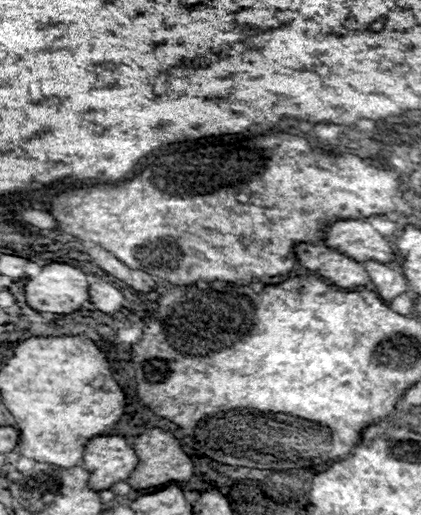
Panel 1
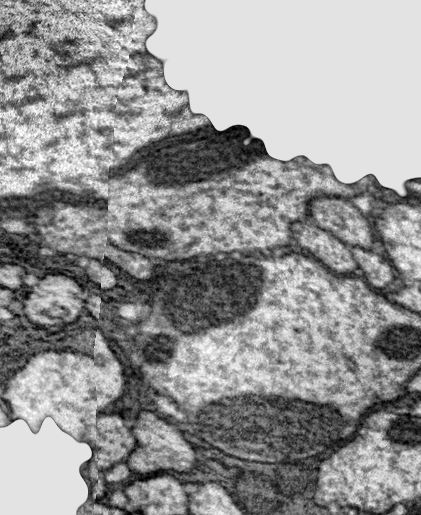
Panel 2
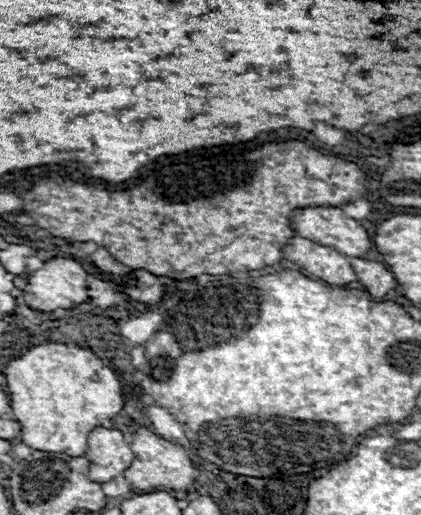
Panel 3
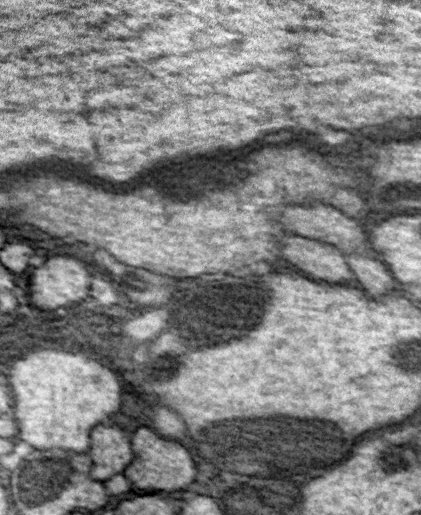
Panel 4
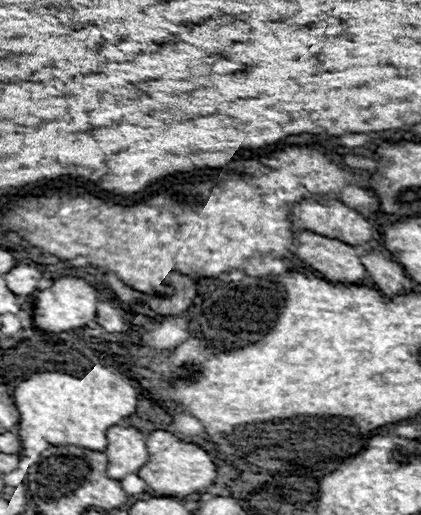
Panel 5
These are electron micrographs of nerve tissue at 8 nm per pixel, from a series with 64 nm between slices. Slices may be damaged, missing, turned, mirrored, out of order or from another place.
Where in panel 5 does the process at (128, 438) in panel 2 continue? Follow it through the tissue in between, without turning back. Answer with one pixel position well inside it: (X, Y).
(127, 452)

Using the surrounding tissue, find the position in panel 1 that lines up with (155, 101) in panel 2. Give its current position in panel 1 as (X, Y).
(152, 109)

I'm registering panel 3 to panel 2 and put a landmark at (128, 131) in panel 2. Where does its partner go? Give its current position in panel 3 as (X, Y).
(130, 143)

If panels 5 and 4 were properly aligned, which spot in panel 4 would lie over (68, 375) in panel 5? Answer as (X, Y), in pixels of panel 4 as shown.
(65, 352)

